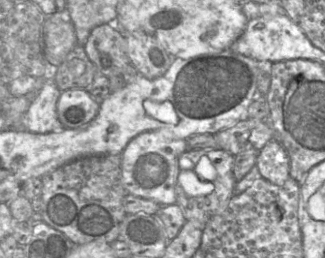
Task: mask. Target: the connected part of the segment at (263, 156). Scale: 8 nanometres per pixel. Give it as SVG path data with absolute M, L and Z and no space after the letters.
M275 139L258 151L256 165L265 180L282 186L290 177L290 158L285 148Z

